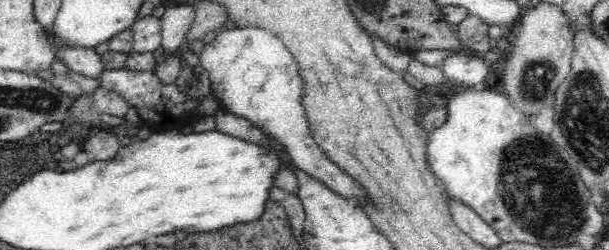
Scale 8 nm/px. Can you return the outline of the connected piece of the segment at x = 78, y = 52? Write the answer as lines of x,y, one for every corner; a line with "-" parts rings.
60,46
55,61
61,62
68,70
90,78
99,79
103,75
101,57
93,48

